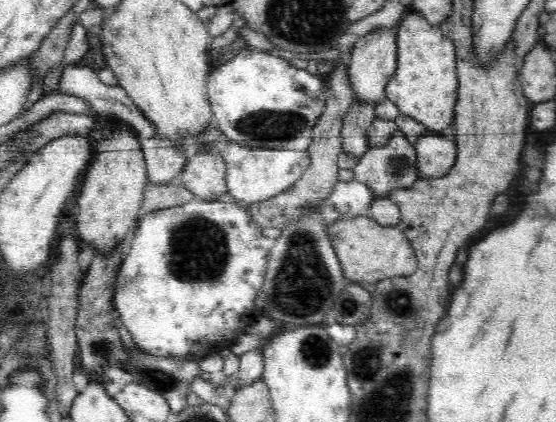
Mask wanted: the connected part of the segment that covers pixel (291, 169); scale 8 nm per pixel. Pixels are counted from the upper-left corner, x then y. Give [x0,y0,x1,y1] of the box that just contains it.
[216,142,310,207]

